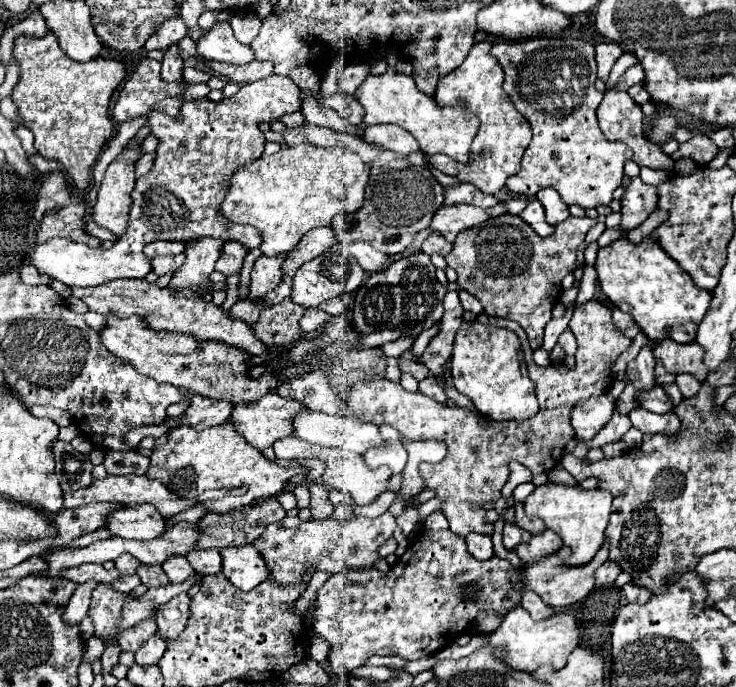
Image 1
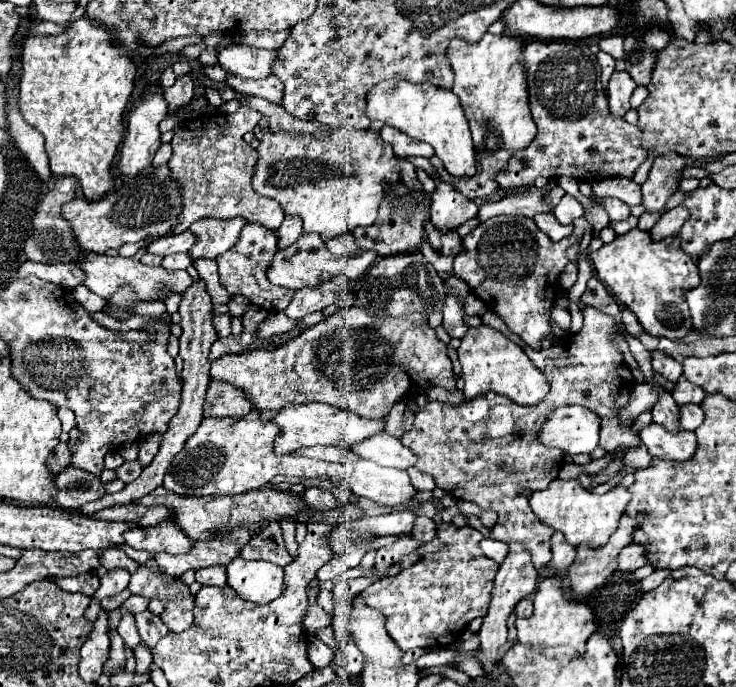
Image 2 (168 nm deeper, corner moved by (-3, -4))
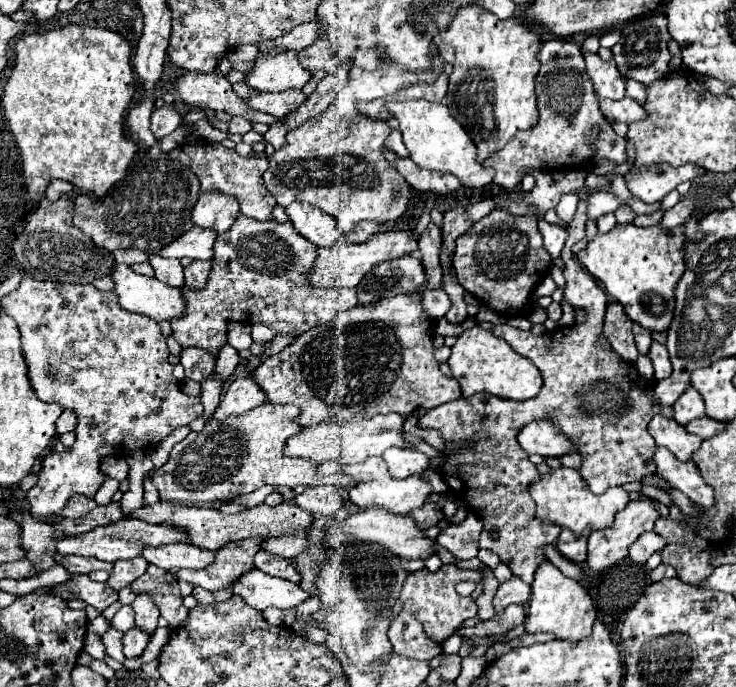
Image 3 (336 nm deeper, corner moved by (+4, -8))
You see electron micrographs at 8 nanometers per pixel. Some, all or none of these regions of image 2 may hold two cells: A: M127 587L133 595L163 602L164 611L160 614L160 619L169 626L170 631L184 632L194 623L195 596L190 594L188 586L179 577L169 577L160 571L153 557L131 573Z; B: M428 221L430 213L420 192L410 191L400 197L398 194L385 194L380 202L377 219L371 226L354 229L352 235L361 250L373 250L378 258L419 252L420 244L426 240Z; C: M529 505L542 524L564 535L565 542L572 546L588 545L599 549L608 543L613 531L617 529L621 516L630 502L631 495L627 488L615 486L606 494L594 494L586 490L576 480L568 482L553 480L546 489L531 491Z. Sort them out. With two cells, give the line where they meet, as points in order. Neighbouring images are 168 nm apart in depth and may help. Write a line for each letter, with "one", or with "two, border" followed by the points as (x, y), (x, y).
A: one
B: one
C: one

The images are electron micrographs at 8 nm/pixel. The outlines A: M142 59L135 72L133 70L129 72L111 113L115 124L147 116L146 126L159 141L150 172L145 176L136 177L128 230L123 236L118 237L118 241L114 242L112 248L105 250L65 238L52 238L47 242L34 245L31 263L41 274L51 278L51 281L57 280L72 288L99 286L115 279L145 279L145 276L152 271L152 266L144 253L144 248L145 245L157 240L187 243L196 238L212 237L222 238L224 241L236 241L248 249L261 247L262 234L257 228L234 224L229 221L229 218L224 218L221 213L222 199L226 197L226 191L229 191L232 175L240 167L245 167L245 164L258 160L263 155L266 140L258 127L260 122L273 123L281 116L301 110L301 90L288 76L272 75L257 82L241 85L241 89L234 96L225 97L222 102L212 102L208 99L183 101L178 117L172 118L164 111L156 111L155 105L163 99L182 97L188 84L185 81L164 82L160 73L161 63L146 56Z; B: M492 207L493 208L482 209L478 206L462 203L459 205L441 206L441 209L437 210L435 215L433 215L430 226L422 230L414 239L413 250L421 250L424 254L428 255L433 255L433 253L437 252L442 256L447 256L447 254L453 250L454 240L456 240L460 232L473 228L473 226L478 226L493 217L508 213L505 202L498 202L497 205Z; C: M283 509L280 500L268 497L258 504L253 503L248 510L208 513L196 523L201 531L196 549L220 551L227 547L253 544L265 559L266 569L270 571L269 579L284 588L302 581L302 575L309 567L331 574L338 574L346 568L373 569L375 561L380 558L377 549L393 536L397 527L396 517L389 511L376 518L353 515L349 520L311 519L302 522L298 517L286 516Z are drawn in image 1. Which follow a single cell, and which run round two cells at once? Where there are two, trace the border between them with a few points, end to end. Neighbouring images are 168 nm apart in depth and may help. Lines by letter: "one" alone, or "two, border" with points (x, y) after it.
A: one
B: two, border (453, 243), (448, 241), (439, 232), (434, 231), (422, 242), (421, 249)
C: two, border (286, 516), (272, 522), (253, 543)

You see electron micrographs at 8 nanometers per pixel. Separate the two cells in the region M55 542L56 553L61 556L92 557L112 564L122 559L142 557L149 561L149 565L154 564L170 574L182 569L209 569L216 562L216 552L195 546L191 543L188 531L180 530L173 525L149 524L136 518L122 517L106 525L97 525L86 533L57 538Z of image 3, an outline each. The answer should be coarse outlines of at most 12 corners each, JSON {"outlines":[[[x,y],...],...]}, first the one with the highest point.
{"outlines":[[[122,519],[57,538],[61,556],[113,564],[190,543],[173,525]],[[193,543],[148,548],[142,558],[170,574],[209,569],[216,552]]]}

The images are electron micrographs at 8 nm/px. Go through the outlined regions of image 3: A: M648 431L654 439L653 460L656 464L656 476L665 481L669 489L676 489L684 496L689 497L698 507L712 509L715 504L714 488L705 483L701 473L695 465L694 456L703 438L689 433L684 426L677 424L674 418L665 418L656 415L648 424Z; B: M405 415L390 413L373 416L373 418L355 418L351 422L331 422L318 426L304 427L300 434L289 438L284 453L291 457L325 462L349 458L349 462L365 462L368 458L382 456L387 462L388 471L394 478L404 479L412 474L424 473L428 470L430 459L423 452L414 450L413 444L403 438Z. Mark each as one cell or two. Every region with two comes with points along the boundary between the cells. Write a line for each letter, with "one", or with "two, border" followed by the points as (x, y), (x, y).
A: two, border (656, 447), (661, 446), (667, 449), (682, 461), (693, 460)
B: two, border (412, 449), (392, 446), (382, 455)

